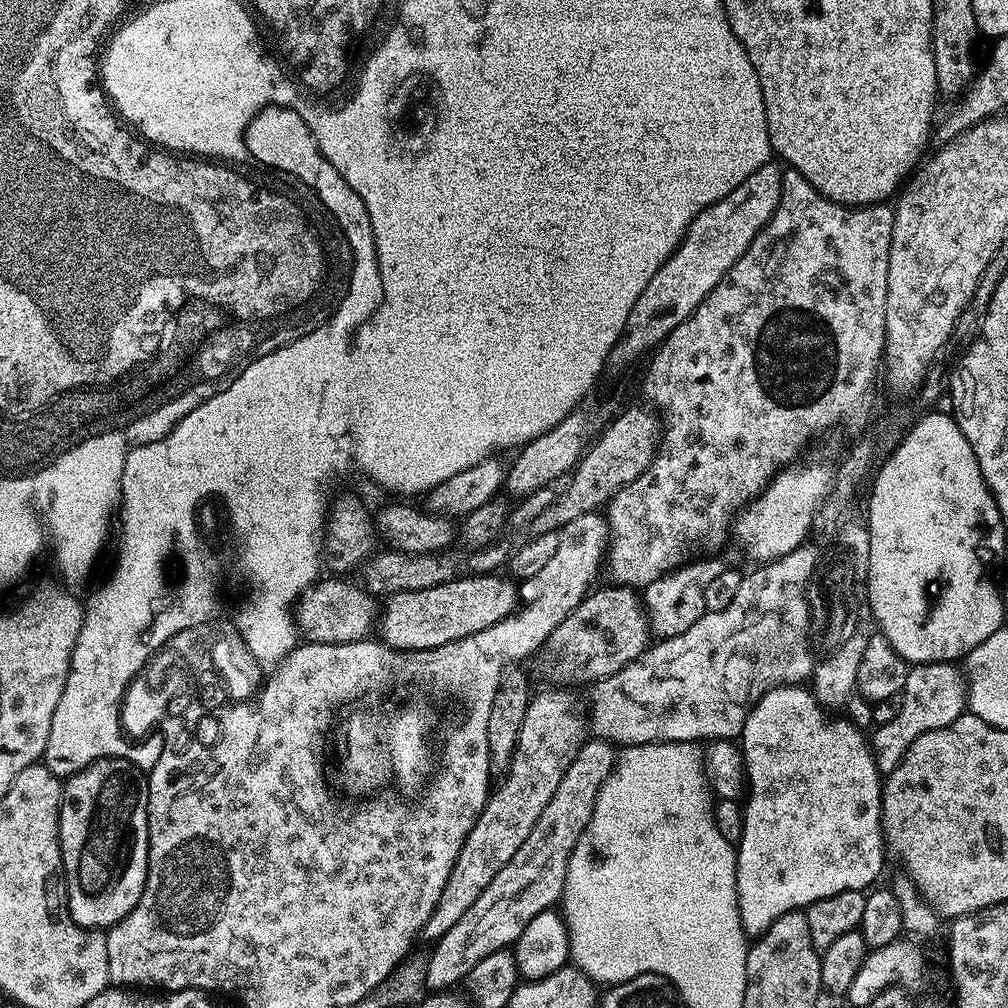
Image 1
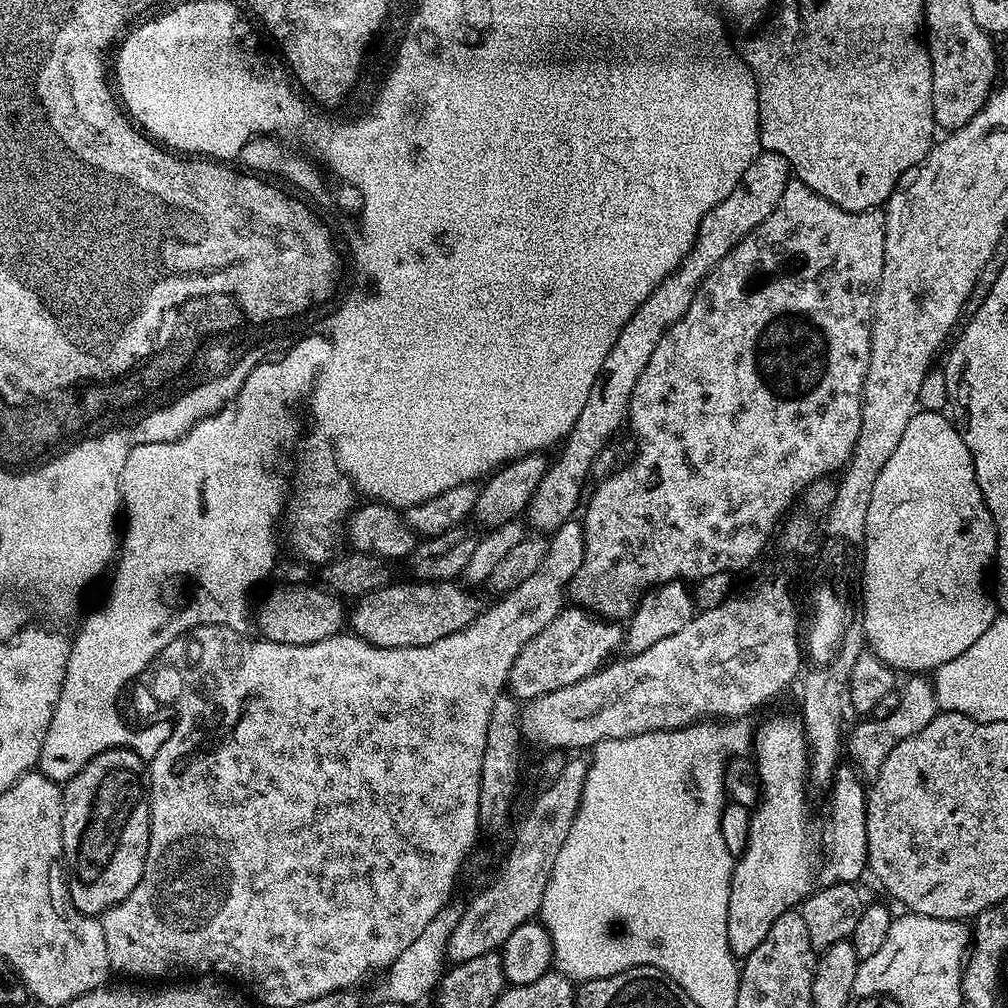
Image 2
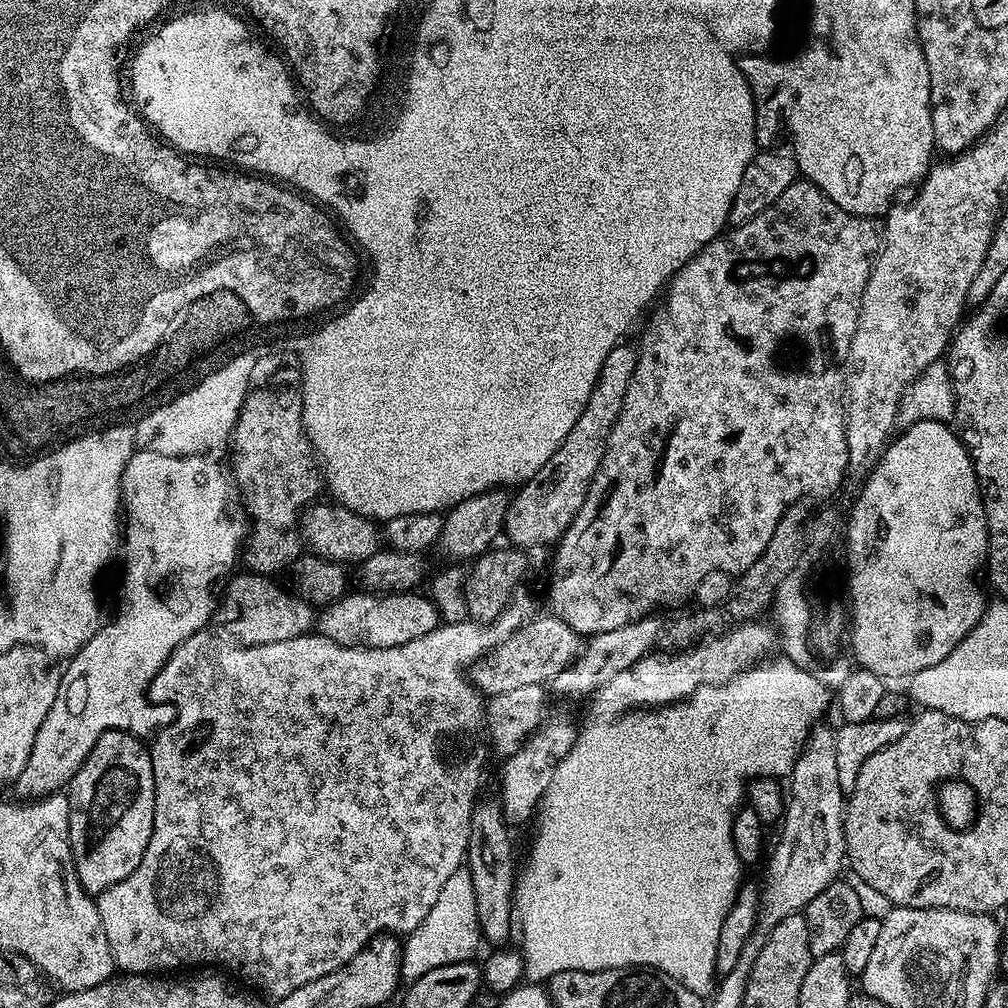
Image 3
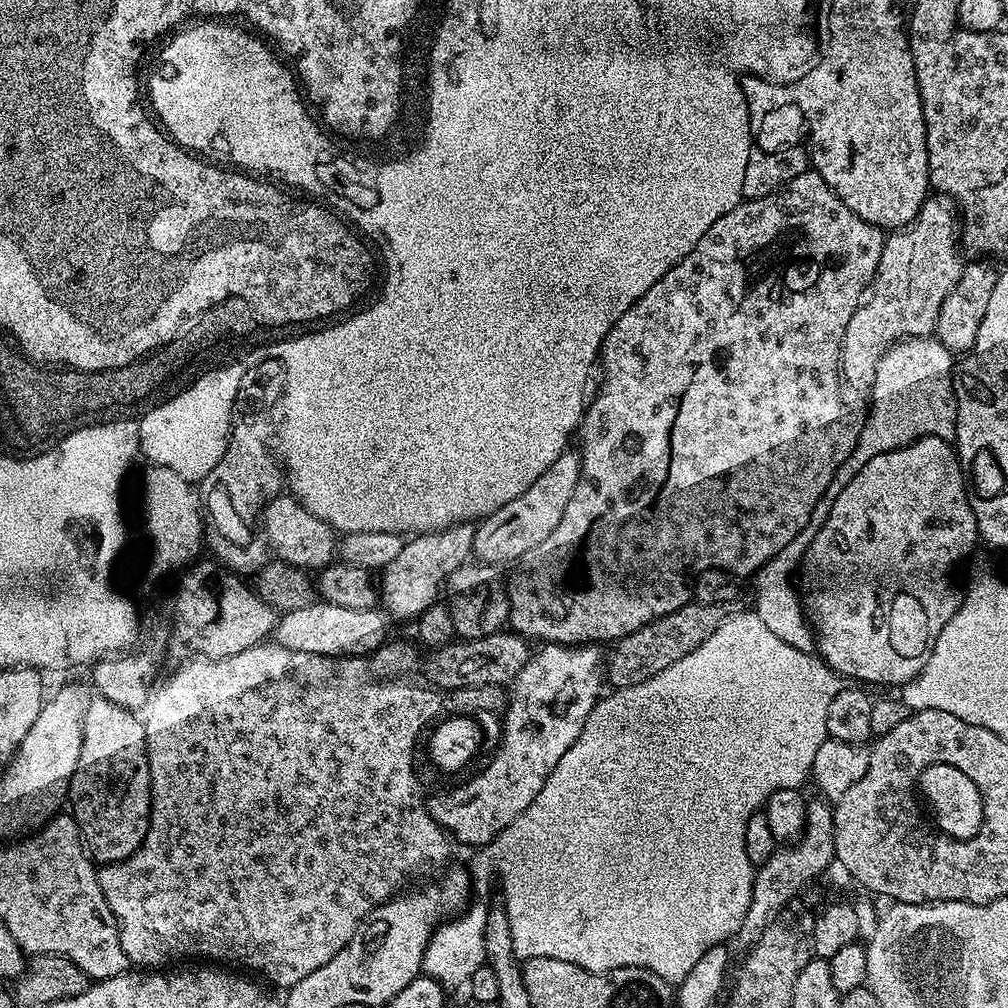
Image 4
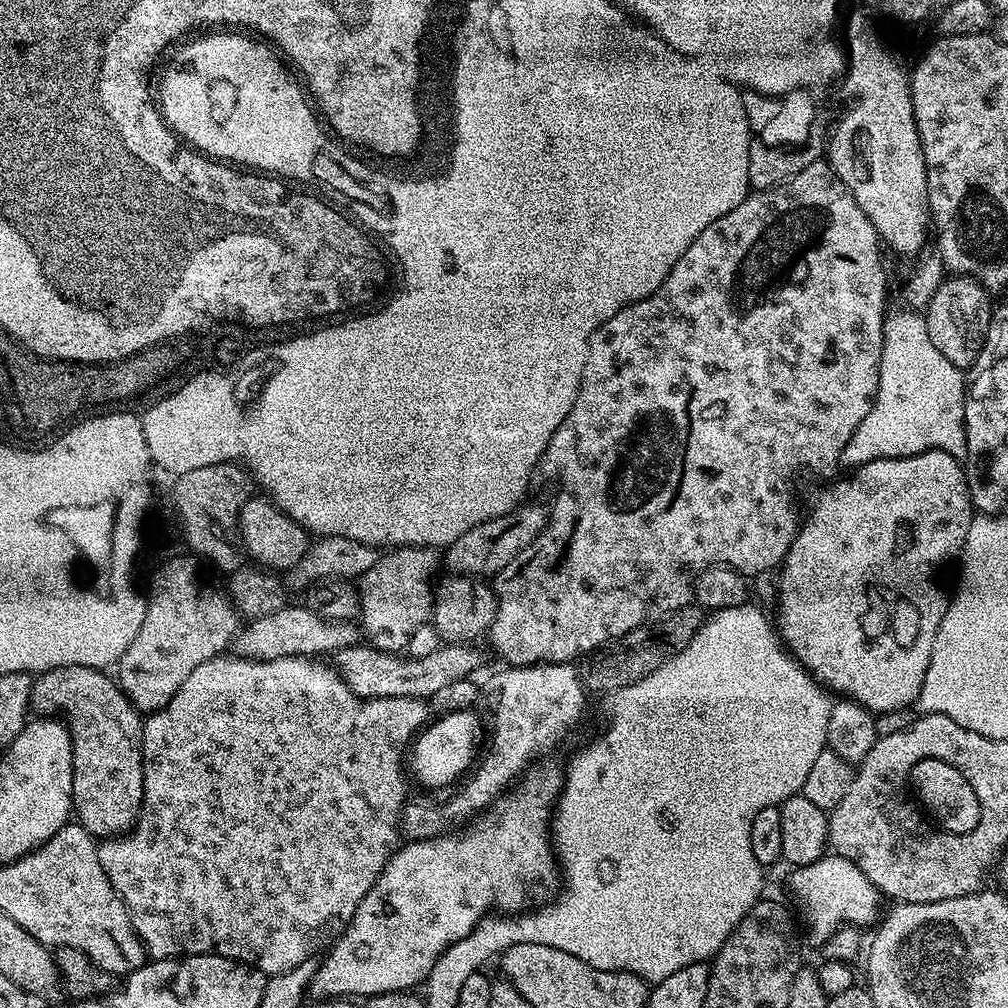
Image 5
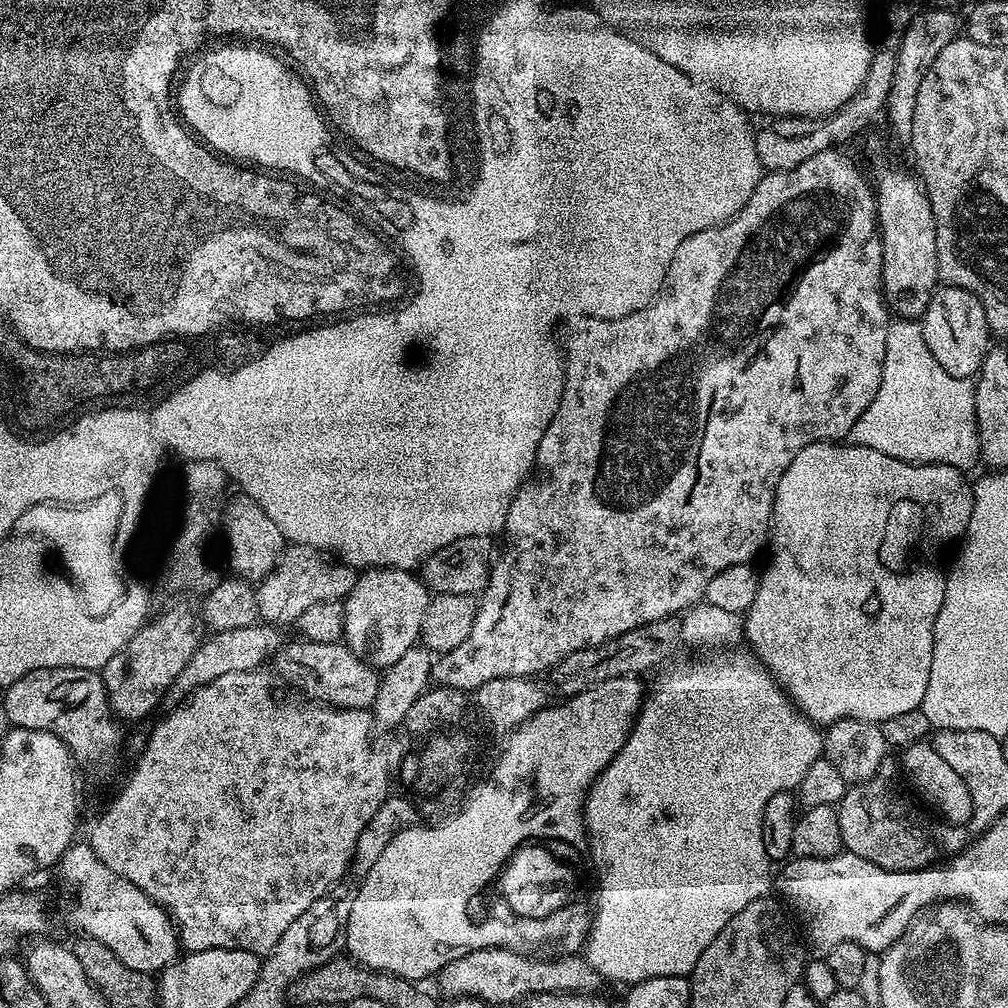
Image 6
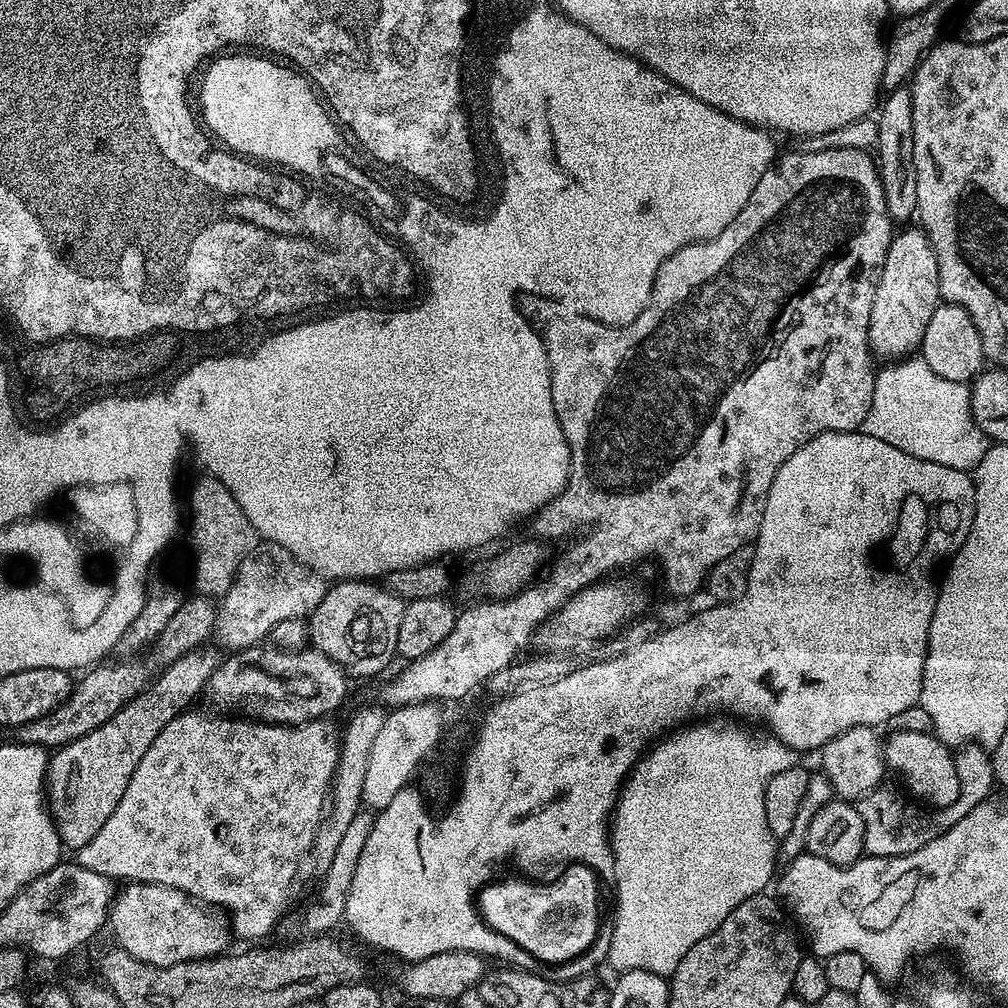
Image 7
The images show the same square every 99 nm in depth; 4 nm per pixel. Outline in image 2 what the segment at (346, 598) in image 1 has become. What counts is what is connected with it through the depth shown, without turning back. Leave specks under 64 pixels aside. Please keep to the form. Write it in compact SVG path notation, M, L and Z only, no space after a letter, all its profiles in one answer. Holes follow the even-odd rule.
M288 584L285 588L274 589L261 602L260 609L254 612L255 627L256 624L260 627L259 635L275 644L313 644L341 635L343 628L340 627L346 624L345 601L320 588L311 588L308 584Z

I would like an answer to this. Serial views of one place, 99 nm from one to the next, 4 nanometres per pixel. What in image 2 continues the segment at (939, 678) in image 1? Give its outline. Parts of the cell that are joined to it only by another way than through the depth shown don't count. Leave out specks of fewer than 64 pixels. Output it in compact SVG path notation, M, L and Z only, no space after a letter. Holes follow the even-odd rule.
M912 674L905 680L908 681L905 684L903 681L900 705L898 710L894 710L894 714L886 714L886 718L881 720L875 718L861 719L864 721L852 733L850 731L847 733L847 759L849 756L853 760L849 761L861 773L875 774L886 758L886 754L890 754L890 750L894 750L894 746L898 746L898 742L910 738L910 734L918 734L918 730L922 730L922 726L926 726L926 722L930 722L936 716L938 705L936 703L936 691L932 689L931 679L924 674Z

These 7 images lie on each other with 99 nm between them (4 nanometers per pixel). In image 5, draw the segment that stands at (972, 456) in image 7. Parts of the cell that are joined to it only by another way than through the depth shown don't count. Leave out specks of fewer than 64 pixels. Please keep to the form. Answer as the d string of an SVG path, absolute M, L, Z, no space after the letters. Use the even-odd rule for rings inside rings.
M908 308L901 309L902 310L896 310L894 312L889 311L885 315L883 352L879 364L879 388L876 391L870 413L866 414L866 418L858 424L858 428L854 430L854 434L850 436L850 441L846 442L846 446L843 447L842 454L840 454L838 458L839 465L848 467L848 470L855 469L863 464L869 464L871 461L876 461L878 459L889 460L894 457L912 457L924 452L944 452L956 459L961 459L967 455L965 436L965 373L961 369L954 367L952 362L947 361L947 359L935 349L934 342L930 341L924 316Z

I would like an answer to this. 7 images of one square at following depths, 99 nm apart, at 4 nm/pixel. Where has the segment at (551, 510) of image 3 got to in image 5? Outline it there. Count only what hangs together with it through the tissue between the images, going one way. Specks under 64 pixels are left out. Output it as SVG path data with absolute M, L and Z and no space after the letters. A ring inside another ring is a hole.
M521 503L510 512L501 512L493 518L466 530L462 538L458 538L446 549L448 555L448 572L473 578L492 578L502 572L526 546L530 546L540 536L540 532L548 524L549 509L540 504Z

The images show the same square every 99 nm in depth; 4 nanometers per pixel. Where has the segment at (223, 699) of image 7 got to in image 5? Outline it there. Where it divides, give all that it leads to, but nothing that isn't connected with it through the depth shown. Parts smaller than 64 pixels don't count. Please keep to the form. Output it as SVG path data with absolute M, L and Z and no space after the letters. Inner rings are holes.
M357 642L335 653L334 660L341 678L363 700L377 700L387 696L411 696L413 700L424 700L438 694L442 686L450 686L450 682L469 679L473 675L472 671L480 664L480 652L472 644L444 644L425 657L405 658Z

